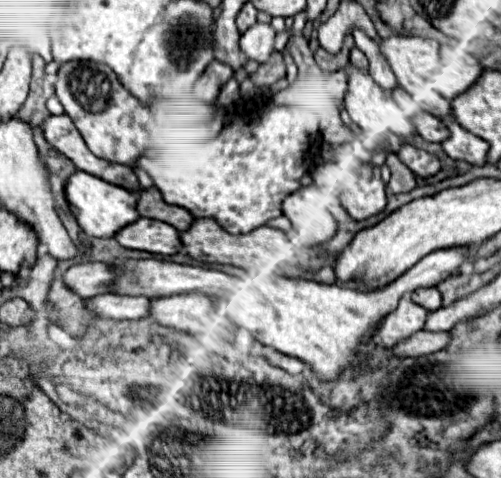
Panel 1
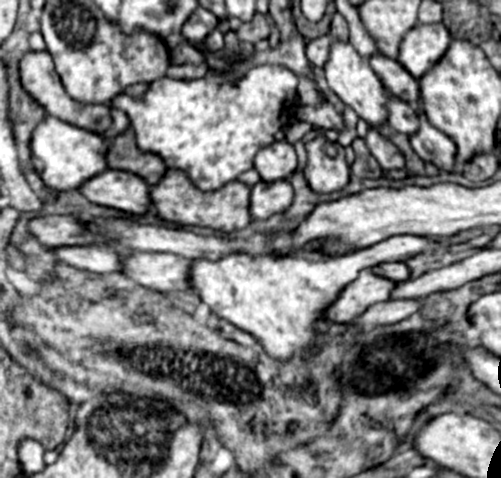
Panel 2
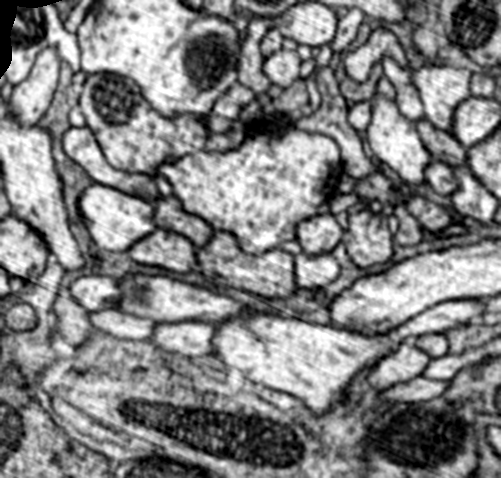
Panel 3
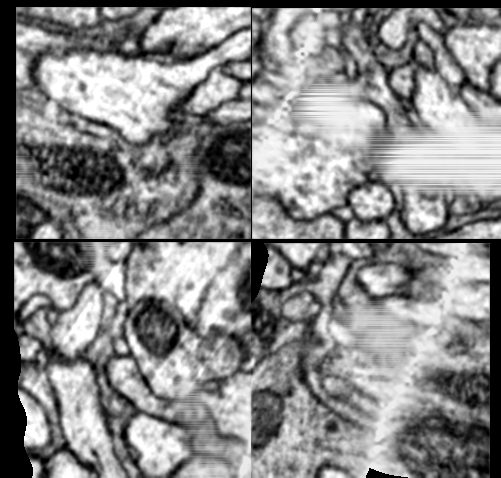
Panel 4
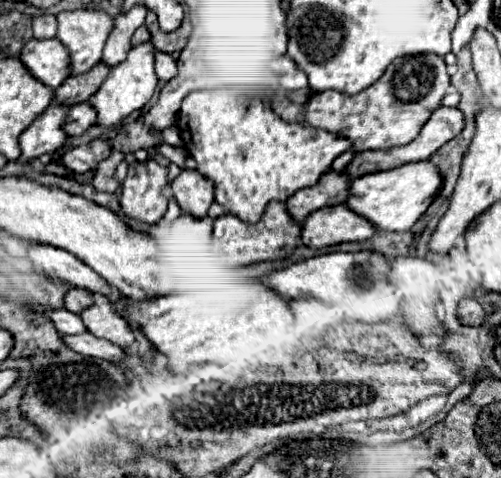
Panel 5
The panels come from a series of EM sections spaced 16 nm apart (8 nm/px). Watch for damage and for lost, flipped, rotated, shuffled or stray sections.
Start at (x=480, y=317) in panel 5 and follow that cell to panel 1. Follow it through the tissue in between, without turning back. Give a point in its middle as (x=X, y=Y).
(x=15, y=308)

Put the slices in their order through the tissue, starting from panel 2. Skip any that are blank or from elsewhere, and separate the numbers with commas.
2, 4, 1, 3, 5

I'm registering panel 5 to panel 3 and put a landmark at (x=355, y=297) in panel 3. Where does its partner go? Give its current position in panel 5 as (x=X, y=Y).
(x=153, y=260)

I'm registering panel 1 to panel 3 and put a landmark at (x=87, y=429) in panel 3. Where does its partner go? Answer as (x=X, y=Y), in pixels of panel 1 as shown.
(x=93, y=415)

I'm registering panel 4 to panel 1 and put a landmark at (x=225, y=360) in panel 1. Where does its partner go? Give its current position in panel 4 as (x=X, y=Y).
(x=35, y=128)

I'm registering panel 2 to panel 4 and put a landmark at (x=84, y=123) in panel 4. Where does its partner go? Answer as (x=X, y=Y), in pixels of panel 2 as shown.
(x=231, y=328)

